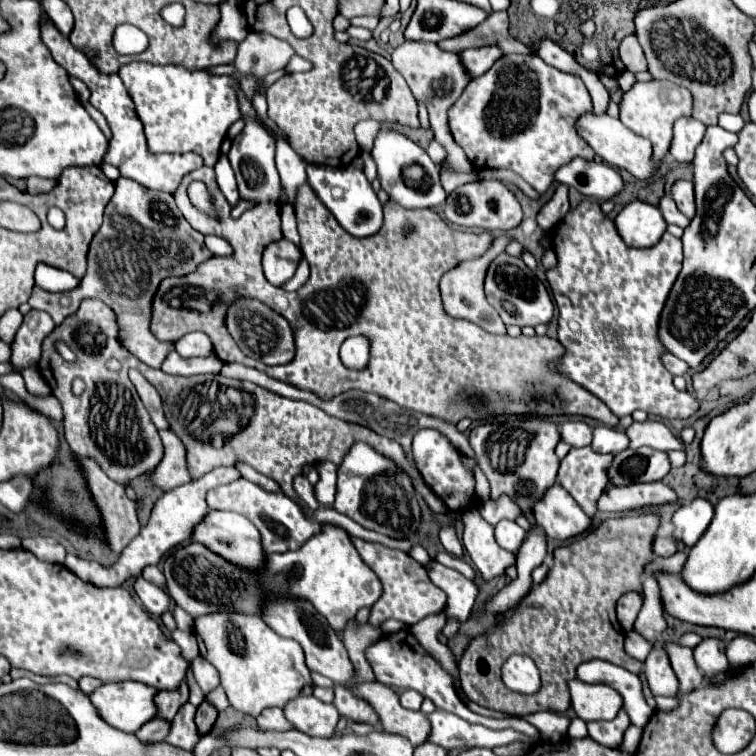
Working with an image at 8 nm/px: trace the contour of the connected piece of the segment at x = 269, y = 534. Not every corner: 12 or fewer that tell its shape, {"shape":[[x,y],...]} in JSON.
{"shape":[[247,479],[209,491],[209,509],[259,529],[263,551],[295,551],[321,531],[297,501]]}

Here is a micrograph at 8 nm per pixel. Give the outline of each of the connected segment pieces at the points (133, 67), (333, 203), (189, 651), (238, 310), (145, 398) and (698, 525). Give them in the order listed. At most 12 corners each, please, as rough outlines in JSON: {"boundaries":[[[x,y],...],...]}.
{"boundaries":[[[123,65],[149,153],[209,167],[241,117],[233,77]],[[307,165],[307,183],[355,237],[381,229],[381,203],[355,167]],[[178,606],[171,637],[191,669],[199,655],[193,618]],[[253,297],[229,305],[225,325],[265,365],[295,351],[289,321]],[[129,369],[151,421],[169,429],[163,417],[161,397],[137,369]],[[695,499],[673,515],[671,537],[693,547],[713,519],[713,505]]]}

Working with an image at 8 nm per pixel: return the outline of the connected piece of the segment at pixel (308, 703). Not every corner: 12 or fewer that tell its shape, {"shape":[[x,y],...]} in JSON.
{"shape":[[299,697],[283,709],[311,737],[331,737],[339,713],[317,697]]}

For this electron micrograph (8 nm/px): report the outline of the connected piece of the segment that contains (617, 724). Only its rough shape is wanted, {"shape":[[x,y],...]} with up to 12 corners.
{"shape":[[625,711],[611,721],[587,723],[589,735],[611,749],[631,725]]}

